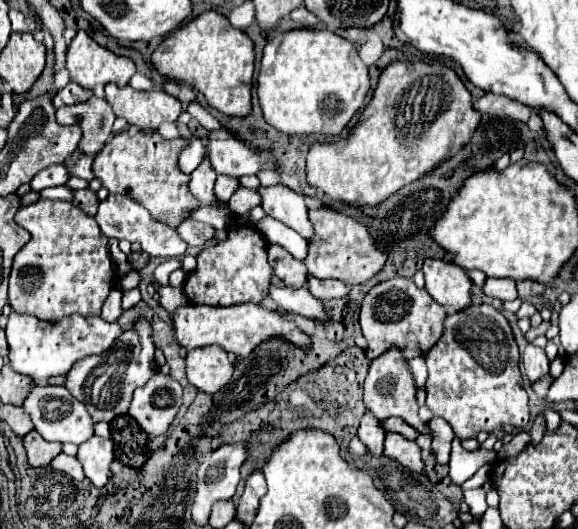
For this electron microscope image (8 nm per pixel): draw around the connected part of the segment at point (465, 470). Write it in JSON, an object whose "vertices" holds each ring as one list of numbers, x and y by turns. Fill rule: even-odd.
{"vertices":[[455,436,451,450,451,462,449,462,449,478,453,484,461,486,465,480,469,480,483,464,489,460,495,460,495,452,487,452,485,448,479,448,475,452,469,452,461,446,461,441]]}

